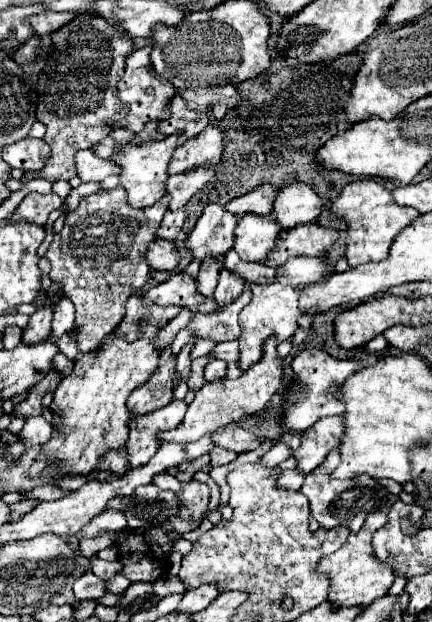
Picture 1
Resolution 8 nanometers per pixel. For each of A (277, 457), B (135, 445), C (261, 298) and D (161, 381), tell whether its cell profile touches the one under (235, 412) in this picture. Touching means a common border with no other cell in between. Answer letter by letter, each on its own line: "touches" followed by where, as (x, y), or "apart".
A: apart
B: touches (174, 428)
C: touches (263, 350)
D: apart

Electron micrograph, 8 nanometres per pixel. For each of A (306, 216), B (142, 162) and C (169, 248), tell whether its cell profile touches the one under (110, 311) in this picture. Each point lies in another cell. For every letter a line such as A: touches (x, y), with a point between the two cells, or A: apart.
A: apart
B: touches (138, 207)
C: touches (146, 251)

